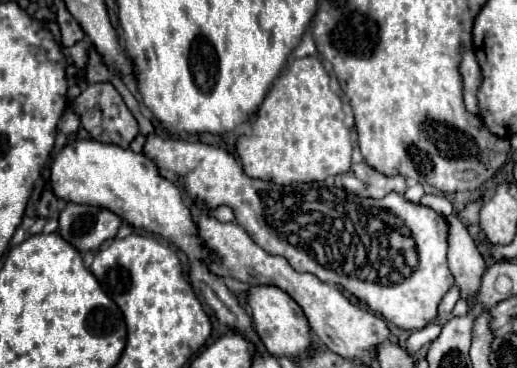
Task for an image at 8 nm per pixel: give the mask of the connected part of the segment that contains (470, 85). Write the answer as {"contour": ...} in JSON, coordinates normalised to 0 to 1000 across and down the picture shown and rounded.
{"contour":[[[903,130],[896,141],[888,196],[892,196],[892,212],[896,212],[896,277],[899,277],[899,293],[911,310],[926,310],[919,255],[923,255],[923,239],[930,228],[930,190],[923,179],[923,163],[919,163],[919,147],[915,147],[911,130]]]}

